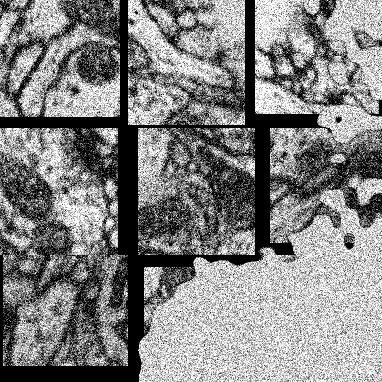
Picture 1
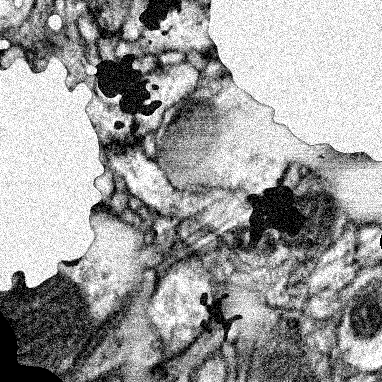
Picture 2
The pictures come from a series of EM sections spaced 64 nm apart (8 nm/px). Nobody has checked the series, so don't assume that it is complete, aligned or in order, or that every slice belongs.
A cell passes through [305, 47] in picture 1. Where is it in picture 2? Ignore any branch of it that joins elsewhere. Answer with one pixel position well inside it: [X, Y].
[68, 6]

